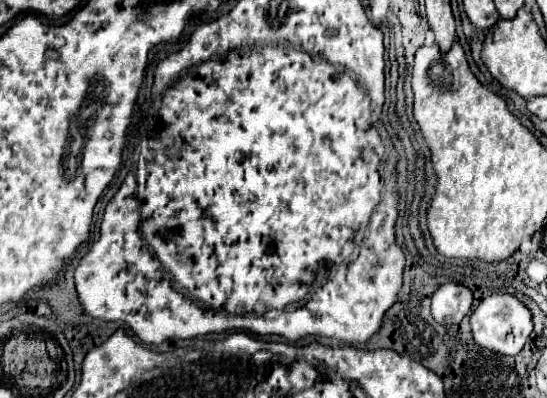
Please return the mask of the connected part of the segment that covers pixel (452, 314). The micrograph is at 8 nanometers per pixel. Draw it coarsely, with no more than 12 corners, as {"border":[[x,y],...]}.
{"border":[[448,282],[432,296],[432,316],[446,326],[460,324],[474,296]]}

